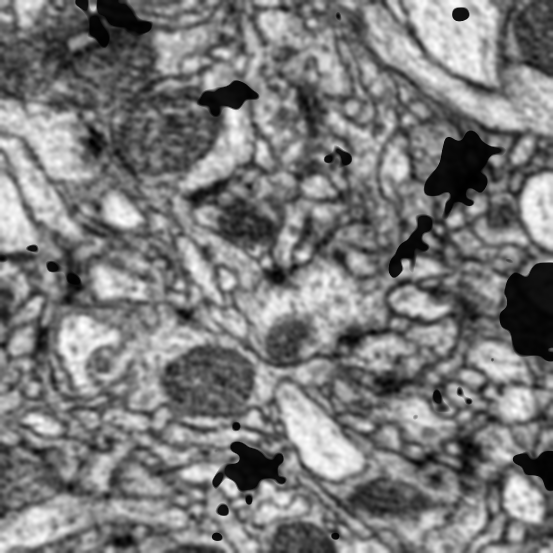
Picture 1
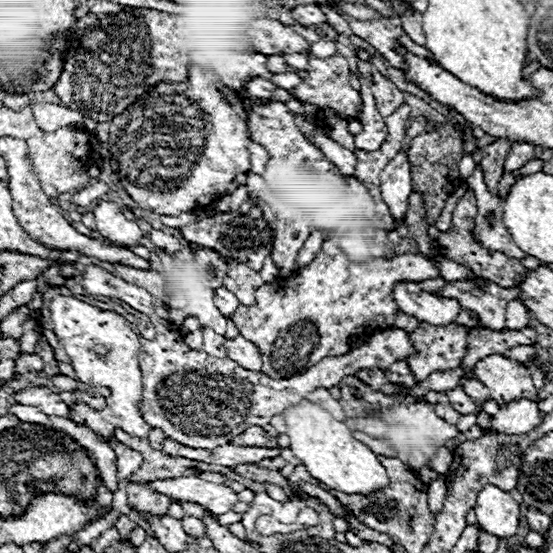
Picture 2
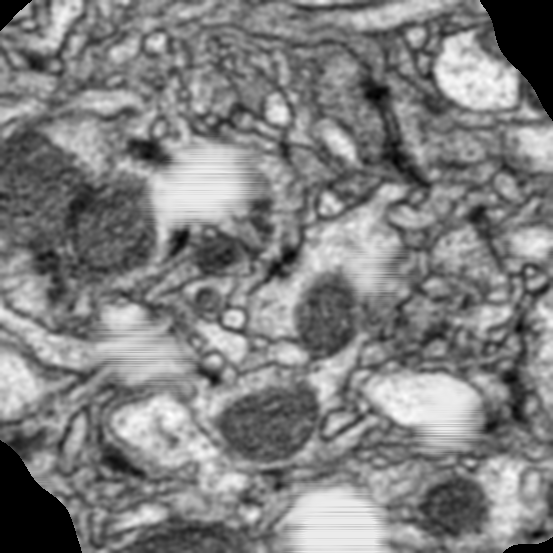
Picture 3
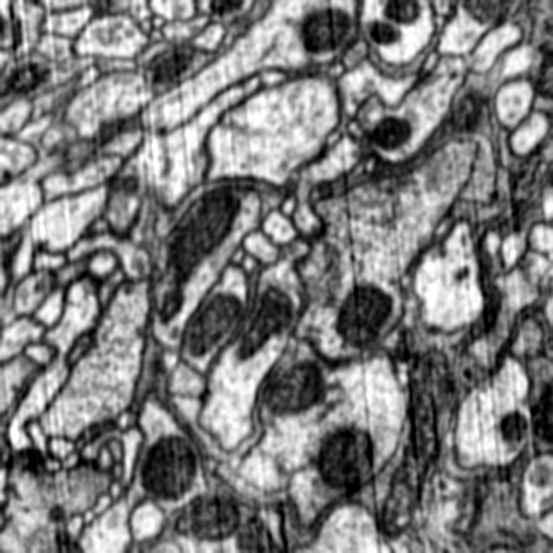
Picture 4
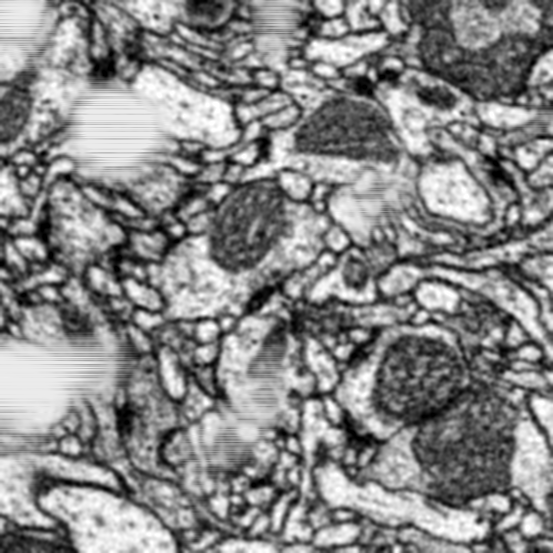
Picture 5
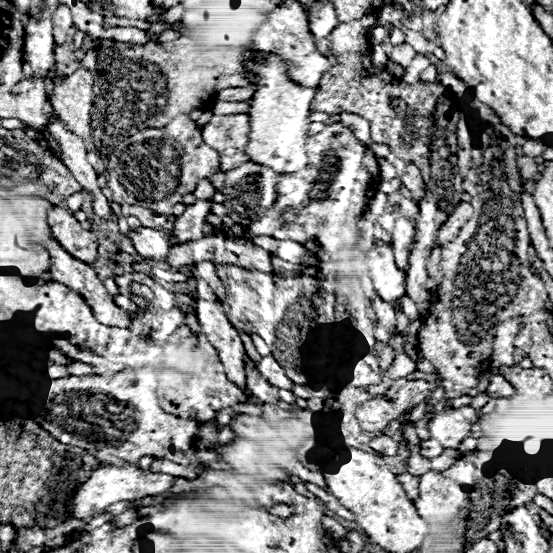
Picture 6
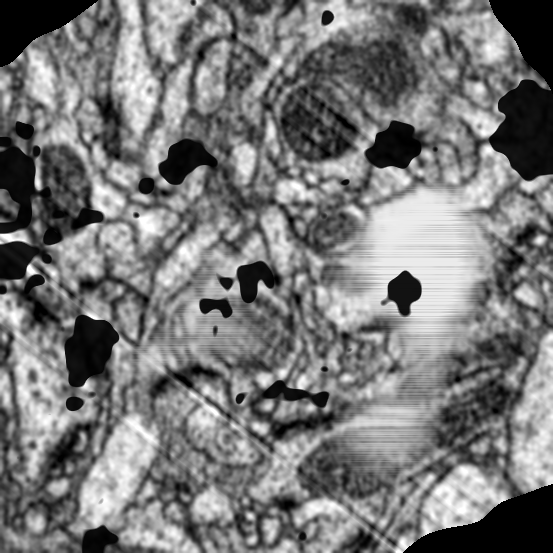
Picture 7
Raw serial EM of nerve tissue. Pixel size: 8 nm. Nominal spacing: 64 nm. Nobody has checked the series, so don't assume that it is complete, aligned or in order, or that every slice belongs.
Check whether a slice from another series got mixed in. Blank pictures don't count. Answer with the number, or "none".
4

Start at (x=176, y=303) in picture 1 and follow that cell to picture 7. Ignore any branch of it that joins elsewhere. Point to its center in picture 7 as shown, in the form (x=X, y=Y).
(x=180, y=268)

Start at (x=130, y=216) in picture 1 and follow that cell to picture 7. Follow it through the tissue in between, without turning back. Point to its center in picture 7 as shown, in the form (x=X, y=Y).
(x=243, y=160)

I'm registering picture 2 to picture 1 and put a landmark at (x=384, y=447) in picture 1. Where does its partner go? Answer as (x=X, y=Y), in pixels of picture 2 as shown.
(x=391, y=454)

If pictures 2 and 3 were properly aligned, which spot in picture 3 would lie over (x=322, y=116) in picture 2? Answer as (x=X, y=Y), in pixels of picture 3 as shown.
(x=223, y=119)

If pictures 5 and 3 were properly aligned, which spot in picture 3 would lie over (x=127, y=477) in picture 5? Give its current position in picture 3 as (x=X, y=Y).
(x=343, y=28)

